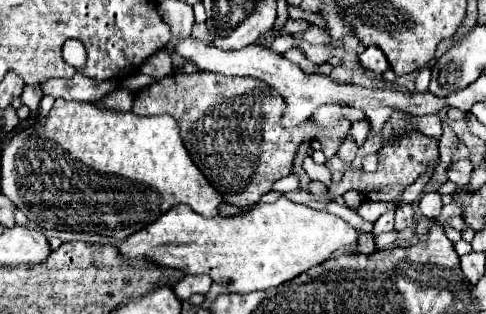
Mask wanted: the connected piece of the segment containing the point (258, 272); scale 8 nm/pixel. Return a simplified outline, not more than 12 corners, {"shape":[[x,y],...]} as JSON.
{"shape":[[280,196],[168,210],[116,248],[234,294],[280,286],[358,232]]}

